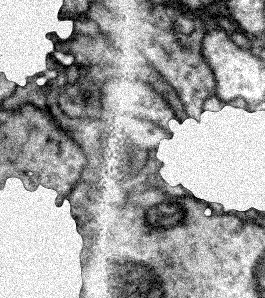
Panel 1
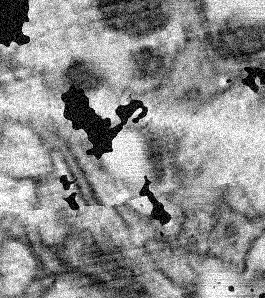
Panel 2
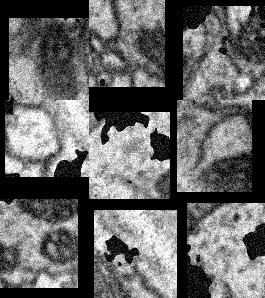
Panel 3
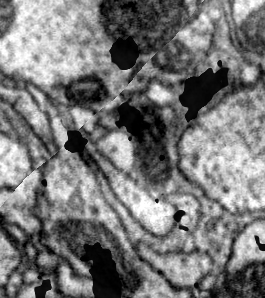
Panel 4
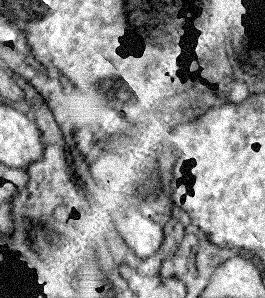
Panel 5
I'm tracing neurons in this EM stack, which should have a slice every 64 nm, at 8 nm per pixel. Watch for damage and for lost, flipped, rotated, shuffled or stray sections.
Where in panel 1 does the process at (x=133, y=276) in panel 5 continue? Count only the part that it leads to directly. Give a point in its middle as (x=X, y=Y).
(x=92, y=50)

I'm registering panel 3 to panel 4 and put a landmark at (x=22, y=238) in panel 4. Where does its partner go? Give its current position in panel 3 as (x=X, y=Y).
(x=91, y=43)

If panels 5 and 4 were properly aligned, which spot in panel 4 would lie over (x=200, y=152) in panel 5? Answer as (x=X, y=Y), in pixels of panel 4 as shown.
(x=220, y=141)

